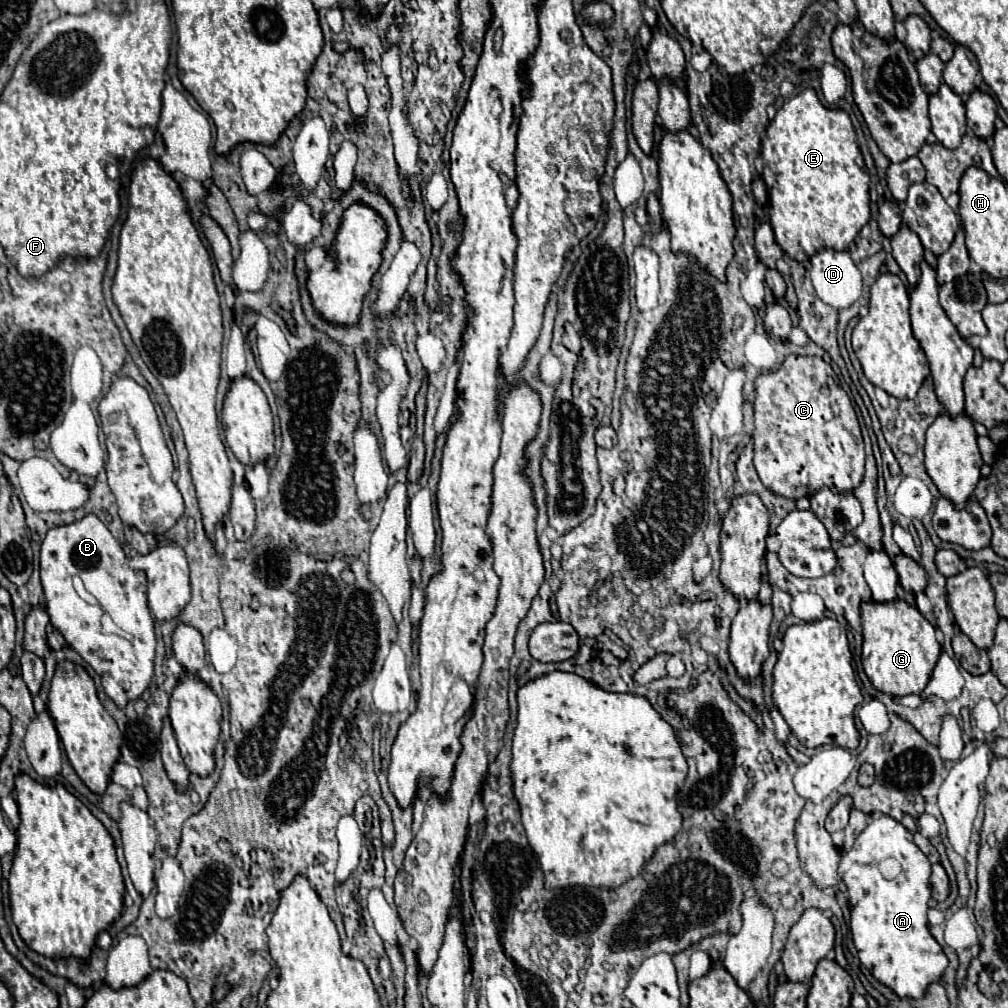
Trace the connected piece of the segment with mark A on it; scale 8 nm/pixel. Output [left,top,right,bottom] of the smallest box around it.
[838,815,948,997]

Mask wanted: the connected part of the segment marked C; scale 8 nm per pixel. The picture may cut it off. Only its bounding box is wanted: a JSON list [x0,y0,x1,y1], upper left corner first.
[752,355,864,499]

